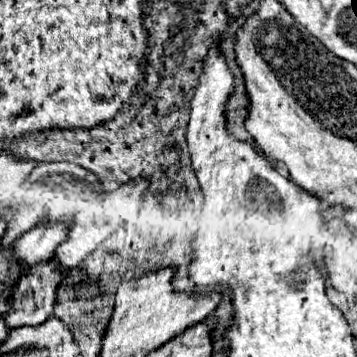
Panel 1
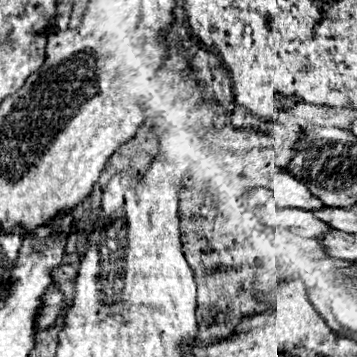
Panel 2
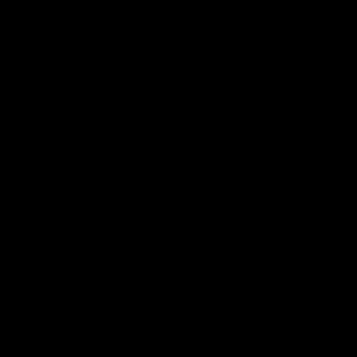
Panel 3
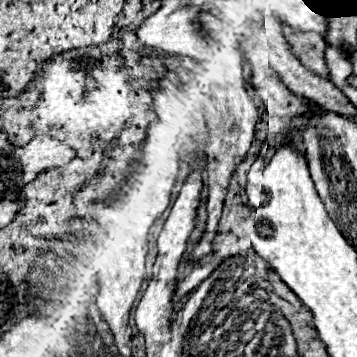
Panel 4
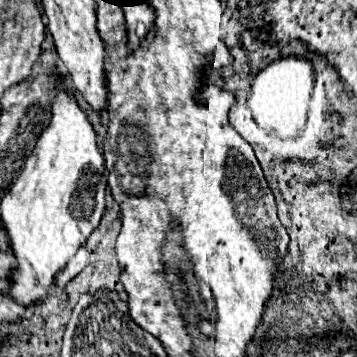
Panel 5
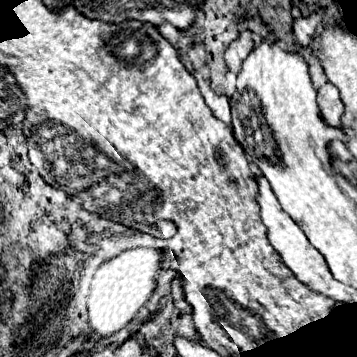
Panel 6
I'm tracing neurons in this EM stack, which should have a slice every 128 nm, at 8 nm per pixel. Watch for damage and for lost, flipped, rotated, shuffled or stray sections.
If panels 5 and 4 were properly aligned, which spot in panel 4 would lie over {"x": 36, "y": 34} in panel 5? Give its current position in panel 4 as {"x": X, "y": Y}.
{"x": 323, "y": 32}

